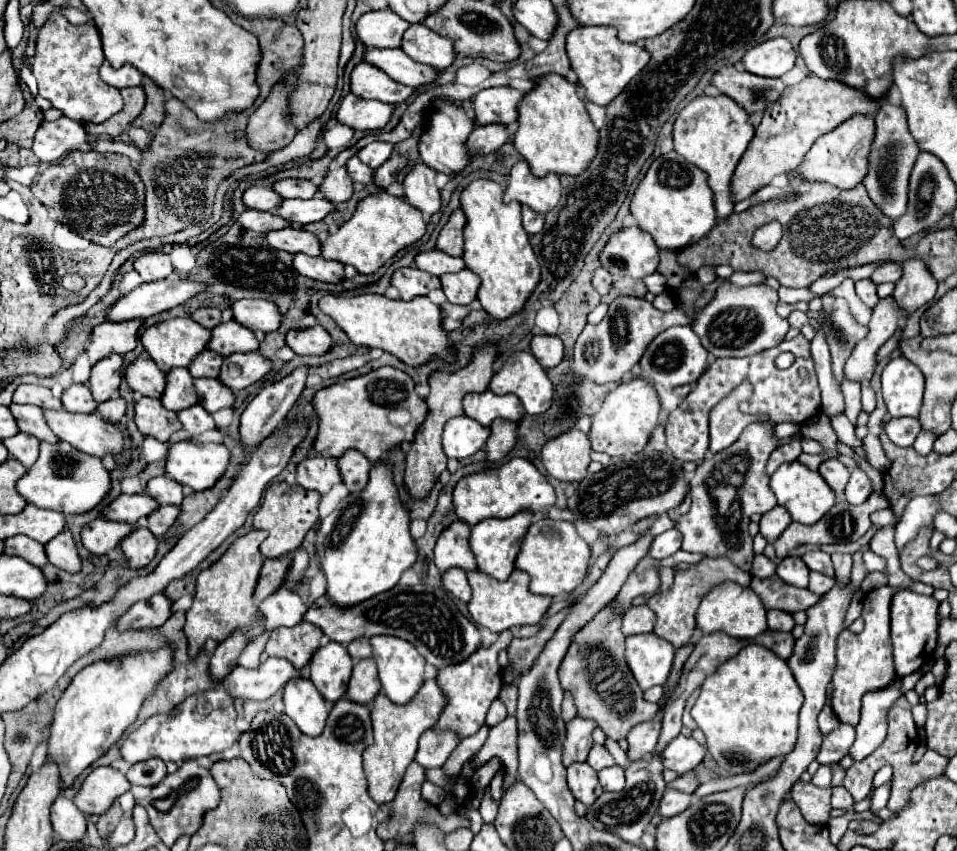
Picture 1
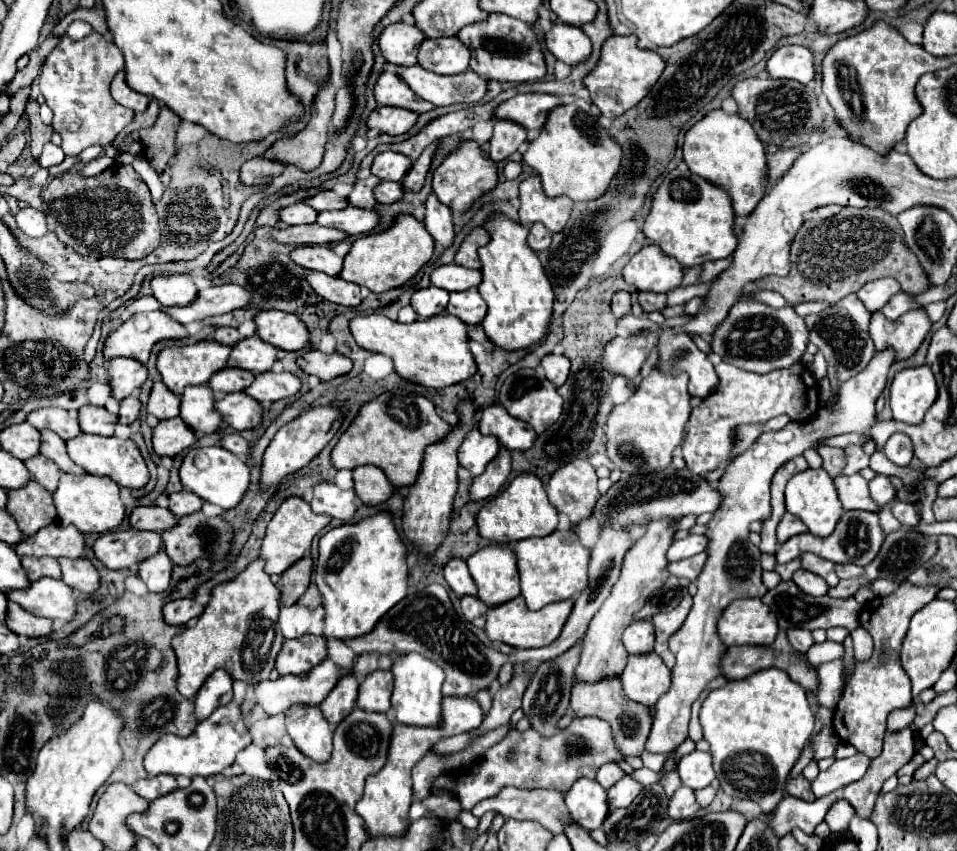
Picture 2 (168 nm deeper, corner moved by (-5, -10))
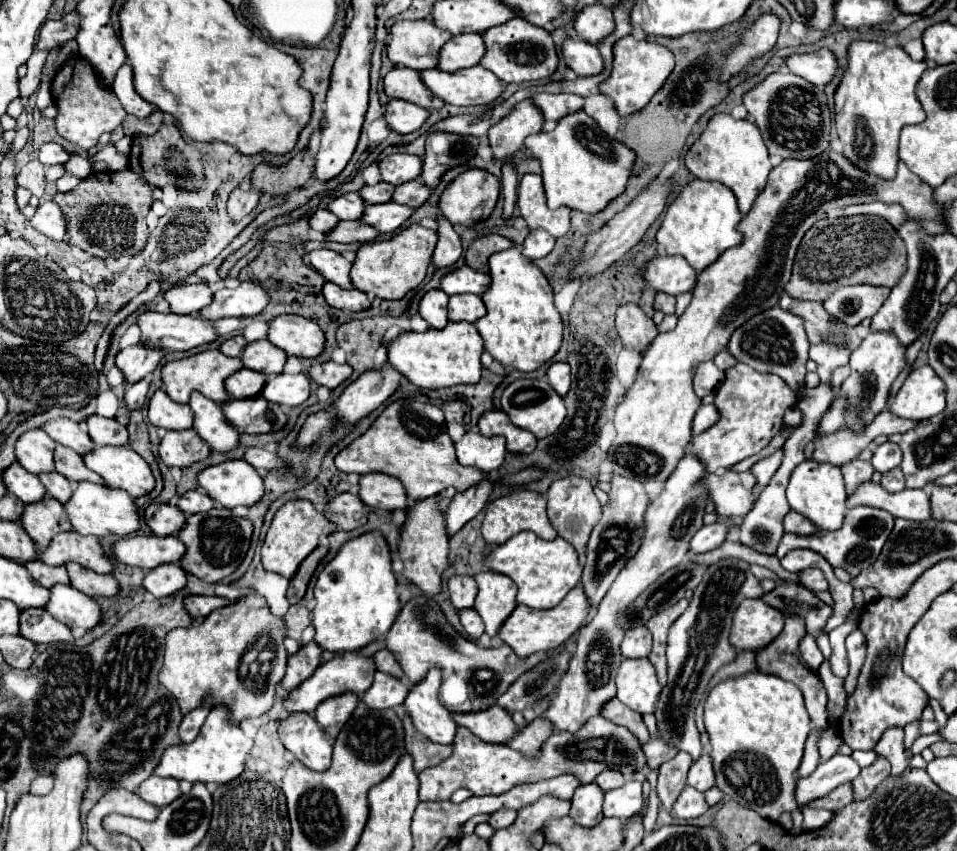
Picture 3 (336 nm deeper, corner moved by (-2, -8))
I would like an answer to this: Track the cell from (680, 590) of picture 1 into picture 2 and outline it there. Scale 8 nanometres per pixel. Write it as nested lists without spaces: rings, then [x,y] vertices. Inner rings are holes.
[[[684,596],[682,602],[668,614],[656,614],[652,618],[652,624],[656,628],[656,644],[654,644],[654,652],[664,660],[664,664],[672,670],[674,666],[674,658],[672,652],[668,650],[668,638],[684,624],[688,612],[692,608],[692,596]]]

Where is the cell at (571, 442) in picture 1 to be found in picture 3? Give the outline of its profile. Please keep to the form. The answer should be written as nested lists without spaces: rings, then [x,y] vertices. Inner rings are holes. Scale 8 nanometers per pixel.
[[[569,474],[565,478],[555,480],[549,486],[549,490],[547,490],[547,514],[549,514],[549,520],[551,520],[553,528],[557,530],[557,534],[563,536],[567,542],[571,542],[577,548],[577,552],[581,554],[581,552],[585,552],[585,544],[589,540],[593,526],[601,518],[601,504],[597,500],[597,496],[593,494],[593,484],[587,478]]]

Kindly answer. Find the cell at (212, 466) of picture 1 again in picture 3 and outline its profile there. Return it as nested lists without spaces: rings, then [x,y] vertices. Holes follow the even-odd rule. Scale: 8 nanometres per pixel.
[[[225,460],[197,474],[199,486],[221,506],[253,506],[263,496],[263,478],[245,460]]]

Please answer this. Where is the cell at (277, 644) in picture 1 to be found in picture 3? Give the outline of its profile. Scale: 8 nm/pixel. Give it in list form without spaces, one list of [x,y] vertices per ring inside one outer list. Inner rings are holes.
[[[309,642],[305,646],[299,648],[299,652],[291,654],[287,660],[287,672],[283,678],[283,686],[285,690],[293,690],[295,686],[299,686],[305,678],[309,678],[315,668],[321,664],[321,648],[317,648],[317,644]]]

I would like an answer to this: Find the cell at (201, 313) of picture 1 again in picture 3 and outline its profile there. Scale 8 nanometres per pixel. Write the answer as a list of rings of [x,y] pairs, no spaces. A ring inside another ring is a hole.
[[[235,336],[235,338],[229,338],[229,340],[225,340],[223,344],[221,344],[221,352],[223,354],[227,354],[227,356],[239,356],[241,354],[241,350],[245,348],[245,338],[243,336]]]

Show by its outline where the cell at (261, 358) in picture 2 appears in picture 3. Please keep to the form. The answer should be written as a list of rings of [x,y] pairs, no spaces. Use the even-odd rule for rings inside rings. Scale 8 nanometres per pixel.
[[[257,340],[243,348],[241,352],[243,366],[249,370],[257,370],[263,374],[279,374],[285,366],[287,354],[273,346],[269,340]]]

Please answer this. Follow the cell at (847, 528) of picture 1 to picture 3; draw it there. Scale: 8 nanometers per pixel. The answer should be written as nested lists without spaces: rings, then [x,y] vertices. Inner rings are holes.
[[[857,506],[857,508],[851,508],[847,512],[847,516],[843,520],[843,526],[839,530],[835,530],[835,532],[815,532],[811,536],[783,534],[781,544],[779,544],[775,556],[783,558],[789,550],[809,548],[809,550],[821,554],[833,568],[841,566],[851,576],[857,576],[861,570],[869,568],[877,560],[885,540],[889,538],[891,530],[893,530],[893,522],[895,522],[895,518],[889,512],[885,512],[885,510],[877,510],[877,508],[869,508],[869,506]]]

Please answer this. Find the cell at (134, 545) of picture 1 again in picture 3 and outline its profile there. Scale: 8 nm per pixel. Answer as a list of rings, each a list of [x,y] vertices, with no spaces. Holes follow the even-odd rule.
[[[161,564],[145,574],[143,586],[155,598],[175,594],[177,590],[181,590],[185,586],[185,570],[179,564]]]

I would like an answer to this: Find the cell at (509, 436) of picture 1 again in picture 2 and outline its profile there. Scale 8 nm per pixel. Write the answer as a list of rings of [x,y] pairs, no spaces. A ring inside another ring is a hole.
[[[500,450],[500,458],[496,458],[496,462],[490,462],[488,468],[484,470],[484,474],[480,474],[472,480],[470,500],[480,502],[480,500],[488,500],[488,498],[496,496],[500,492],[500,488],[504,486],[508,474],[510,474],[510,452]]]

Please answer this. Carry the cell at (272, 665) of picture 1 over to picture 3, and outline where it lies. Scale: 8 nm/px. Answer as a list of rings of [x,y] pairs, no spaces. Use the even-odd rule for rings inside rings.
[[[347,652],[343,656],[337,656],[329,662],[323,662],[315,672],[313,676],[309,676],[309,680],[301,682],[293,692],[289,692],[285,698],[283,698],[283,708],[287,712],[315,712],[315,708],[331,698],[331,696],[337,696],[337,694],[343,694],[343,692],[355,692],[355,694],[361,694],[365,692],[371,682],[373,682],[373,674],[375,674],[375,666],[373,666],[373,660],[367,658],[367,656],[361,656],[361,654],[355,654],[355,652]]]

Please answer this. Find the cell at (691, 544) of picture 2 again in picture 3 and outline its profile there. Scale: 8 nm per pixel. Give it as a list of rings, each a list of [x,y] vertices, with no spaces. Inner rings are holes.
[[[711,524],[711,526],[703,526],[691,540],[689,544],[689,550],[691,552],[709,552],[713,548],[717,548],[723,540],[725,540],[725,534],[727,534],[727,526],[725,524]]]

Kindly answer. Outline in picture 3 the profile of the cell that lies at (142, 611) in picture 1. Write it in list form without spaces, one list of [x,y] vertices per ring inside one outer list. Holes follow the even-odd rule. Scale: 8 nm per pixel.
[[[185,596],[185,610],[189,612],[189,616],[193,616],[197,620],[209,616],[215,608],[221,608],[227,604],[229,604],[229,600],[219,598],[219,596]]]

